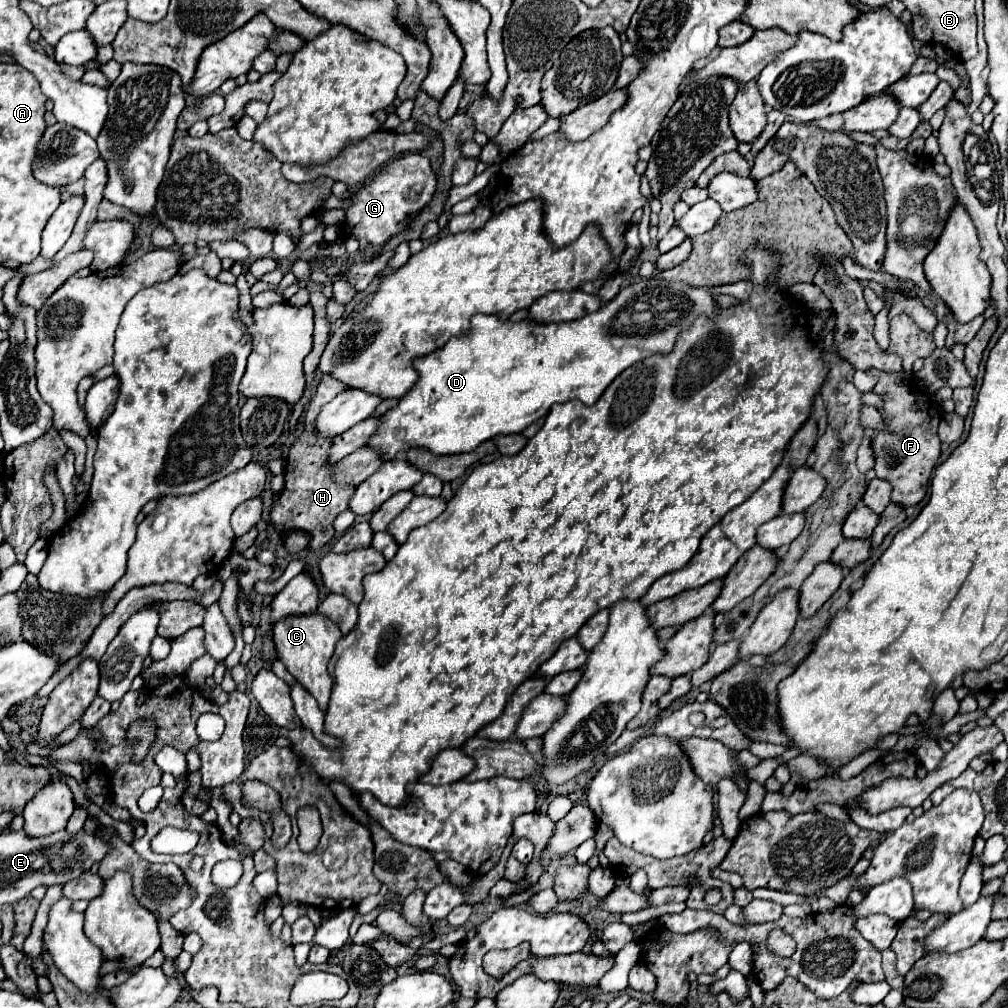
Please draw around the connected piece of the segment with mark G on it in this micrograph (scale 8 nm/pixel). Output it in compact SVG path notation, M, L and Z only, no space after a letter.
M420 152L403 154L401 158L389 162L367 186L363 186L357 196L353 198L353 204L347 208L347 220L341 228L343 236L355 236L365 248L365 244L373 244L375 250L379 250L387 238L401 232L409 220L405 220L409 214L419 212L431 202L431 196L435 192L435 172L429 158Z

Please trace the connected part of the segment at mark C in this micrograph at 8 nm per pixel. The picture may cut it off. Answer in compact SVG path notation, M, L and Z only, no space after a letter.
M321 612L301 614L301 616L285 616L283 620L273 624L273 642L277 648L279 660L287 666L287 670L315 696L319 708L325 712L331 696L331 676L327 672L327 662L335 650L337 640L343 636L335 622L331 622Z

